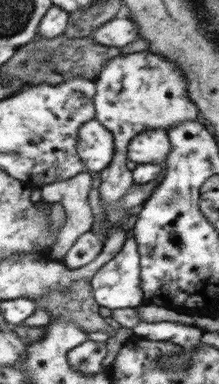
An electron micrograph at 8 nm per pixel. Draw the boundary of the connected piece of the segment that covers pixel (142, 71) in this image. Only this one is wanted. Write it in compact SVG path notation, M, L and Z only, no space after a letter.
M141 51L126 55L117 55L105 64L101 72L93 80L96 86L94 94L95 120L98 120L114 138L114 155L111 164L101 171L101 184L97 189L100 192L100 198L103 206L107 209L107 220L109 230L107 237L113 229L121 228L121 222L127 220L136 210L115 209L117 202L124 194L129 193L129 187L134 183L132 172L127 169L128 144L129 141L138 134L148 130L163 129L168 131L171 127L178 125L186 120L201 120L196 104L189 98L188 82L184 77L183 71L176 62L167 60L153 51Z

